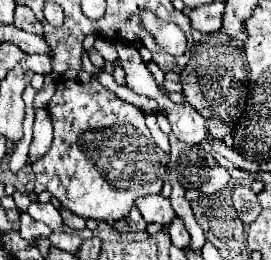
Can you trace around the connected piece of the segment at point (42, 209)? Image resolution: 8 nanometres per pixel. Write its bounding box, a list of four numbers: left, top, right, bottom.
[27,200,65,232]

